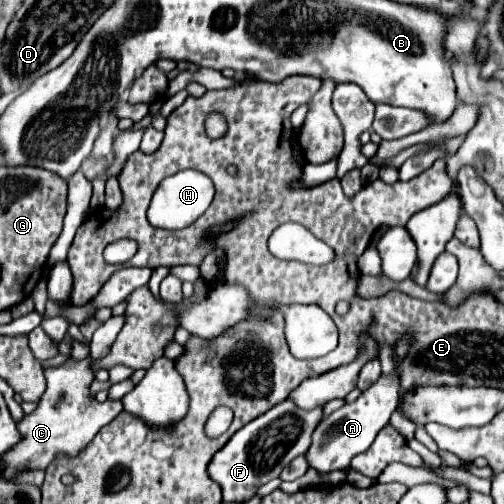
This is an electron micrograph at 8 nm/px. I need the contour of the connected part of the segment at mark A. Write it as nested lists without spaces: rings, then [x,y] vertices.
[[[395,370],[391,376],[381,376],[371,388],[361,392],[361,396],[355,402],[341,406],[315,428],[313,444],[307,450],[309,466],[319,472],[347,468],[353,456],[365,452],[373,444],[377,432],[383,426],[387,426],[397,406],[399,406],[399,372]]]

